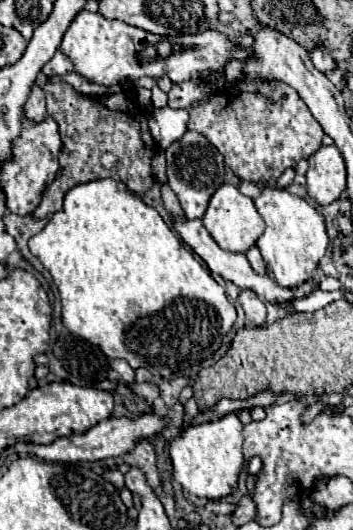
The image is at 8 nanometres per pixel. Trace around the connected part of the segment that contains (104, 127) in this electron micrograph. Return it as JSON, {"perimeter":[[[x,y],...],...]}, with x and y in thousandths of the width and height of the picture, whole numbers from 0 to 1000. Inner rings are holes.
{"perimeter":[[[354,149],[337,157],[343,168],[297,179],[235,179],[212,172],[190,153],[133,153],[122,172],[133,183],[133,213],[167,232],[173,251],[173,289],[167,289],[167,326],[150,345],[122,360],[122,375],[99,394],[99,413],[127,413],[178,391],[184,364],[246,342],[269,338],[326,338],[337,334],[360,345],[360,357],[382,368],[405,368],[433,353],[428,300],[439,292],[439,266],[422,251],[416,213],[394,206],[377,191],[377,153]],[[297,292],[297,315],[286,296]],[[326,296],[343,304],[343,323],[326,323]]]}

